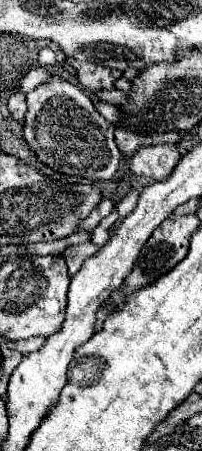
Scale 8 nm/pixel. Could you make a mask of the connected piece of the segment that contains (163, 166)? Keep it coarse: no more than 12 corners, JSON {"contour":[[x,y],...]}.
{"contour":[[174,144],[138,148],[134,174],[166,180],[180,158]]}

